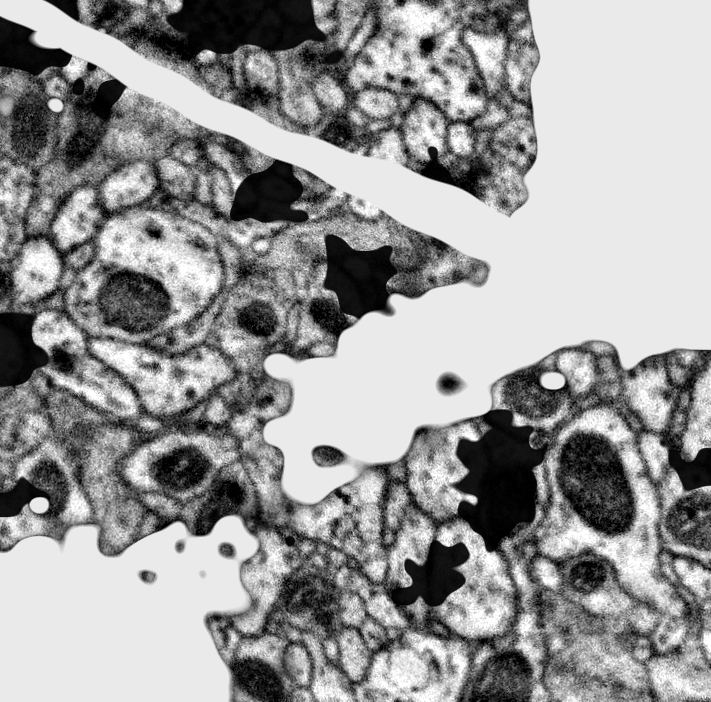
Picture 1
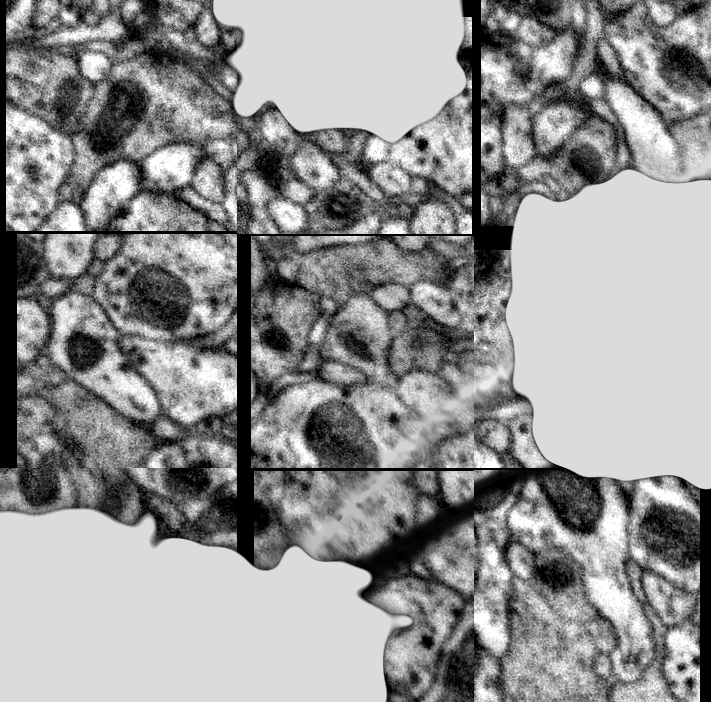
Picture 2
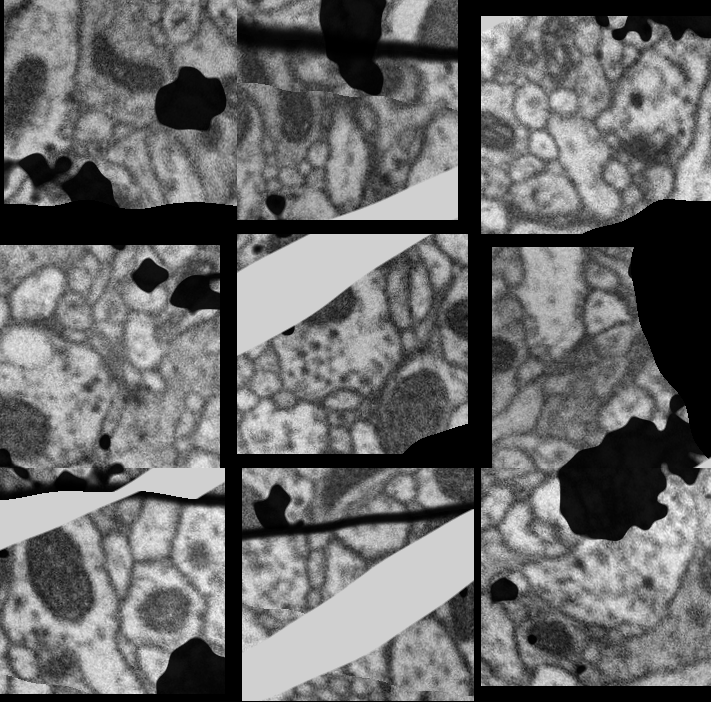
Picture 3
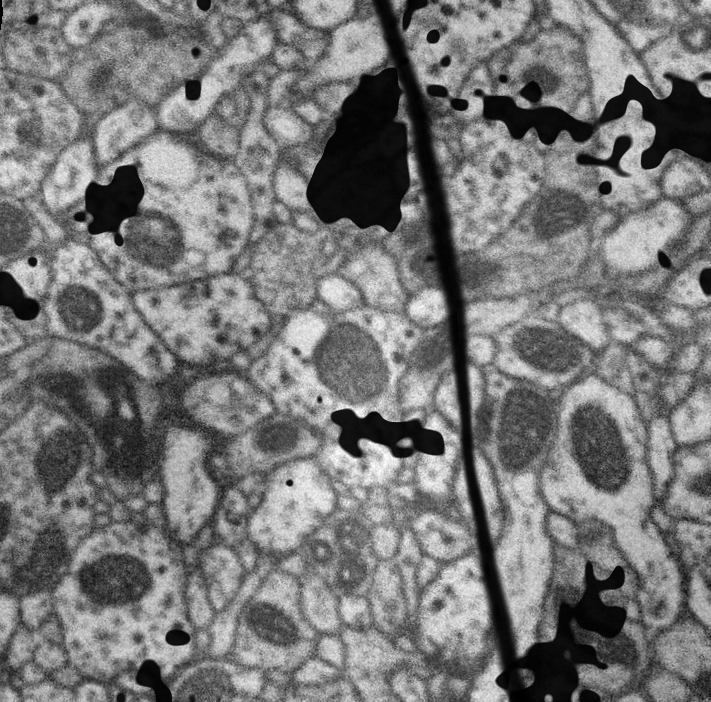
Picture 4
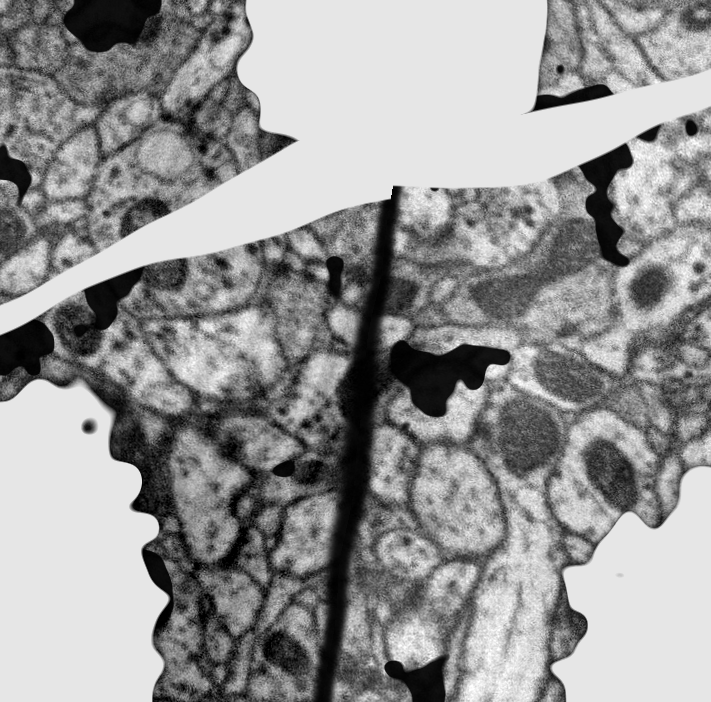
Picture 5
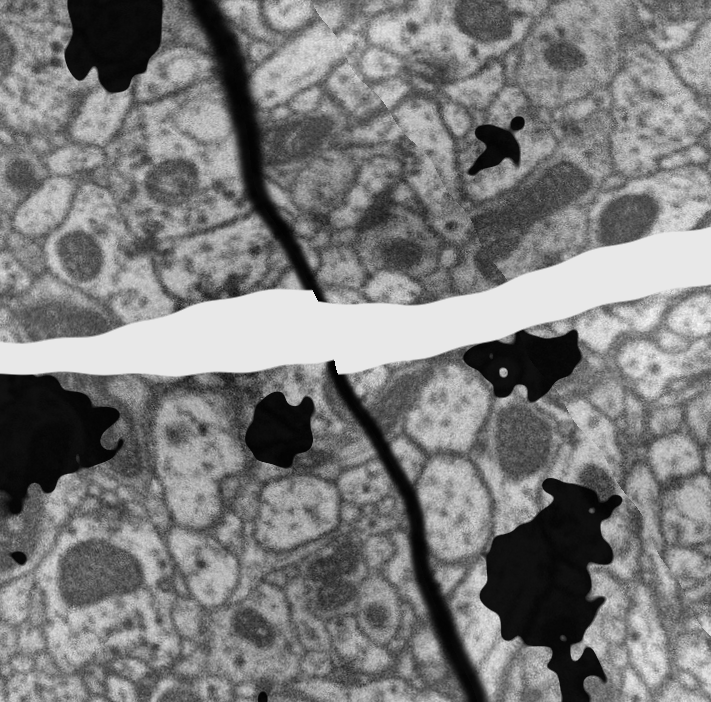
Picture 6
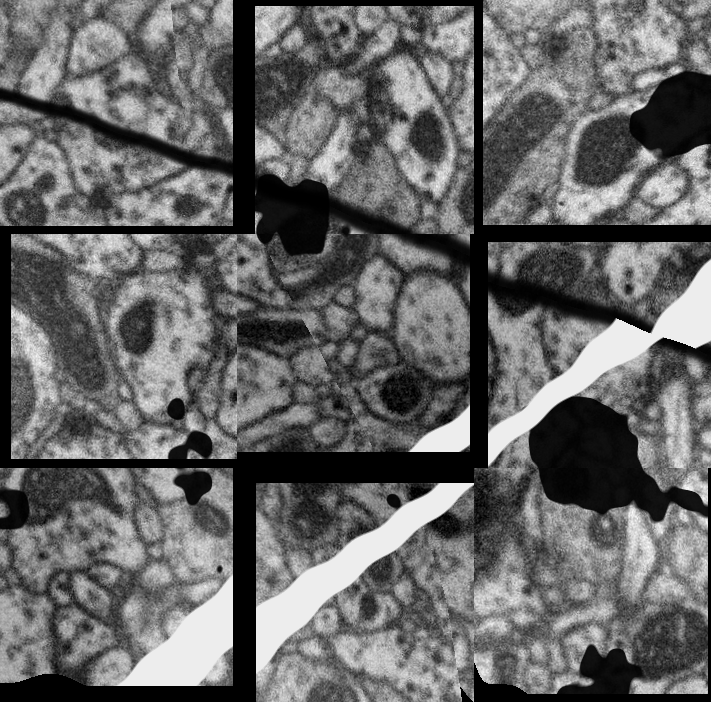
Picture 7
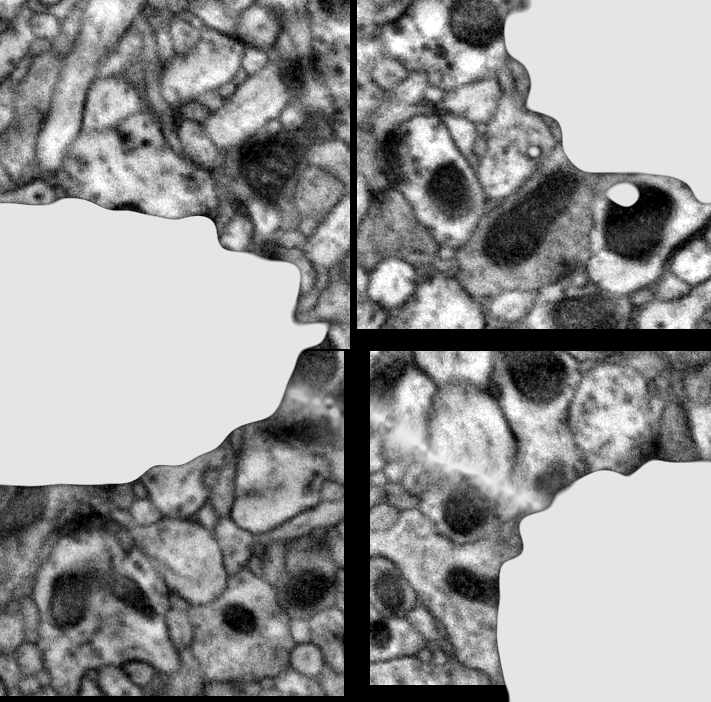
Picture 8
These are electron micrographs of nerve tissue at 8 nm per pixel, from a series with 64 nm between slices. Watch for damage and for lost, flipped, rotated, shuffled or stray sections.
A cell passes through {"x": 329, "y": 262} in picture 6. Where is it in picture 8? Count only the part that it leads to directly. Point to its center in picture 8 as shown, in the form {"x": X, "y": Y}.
{"x": 339, "y": 304}

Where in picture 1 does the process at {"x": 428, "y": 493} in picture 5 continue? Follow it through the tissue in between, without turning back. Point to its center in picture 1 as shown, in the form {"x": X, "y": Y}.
{"x": 470, "y": 590}

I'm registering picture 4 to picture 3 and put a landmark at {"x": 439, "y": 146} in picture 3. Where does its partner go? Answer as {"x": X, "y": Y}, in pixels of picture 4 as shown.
{"x": 287, "y": 492}

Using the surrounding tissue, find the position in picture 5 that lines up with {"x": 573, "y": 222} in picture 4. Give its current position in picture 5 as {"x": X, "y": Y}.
{"x": 595, "y": 255}

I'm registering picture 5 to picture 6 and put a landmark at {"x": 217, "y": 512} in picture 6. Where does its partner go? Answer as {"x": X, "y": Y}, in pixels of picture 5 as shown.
{"x": 236, "y": 536}

